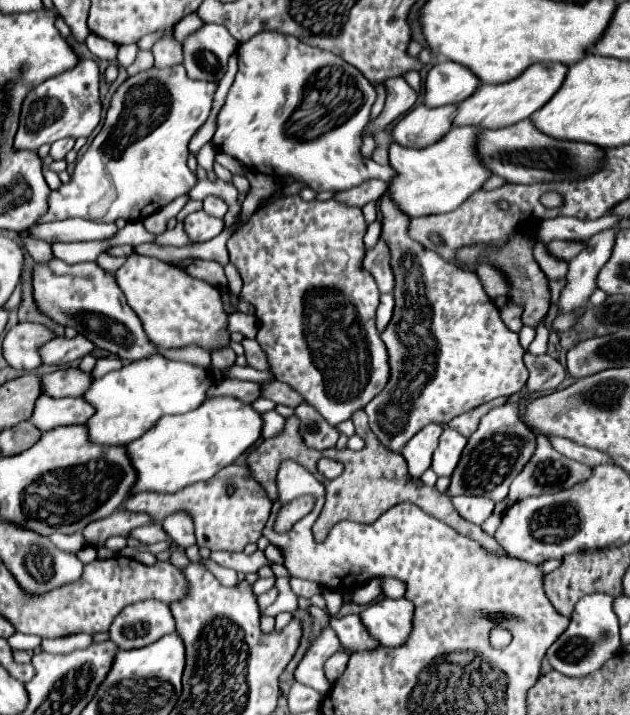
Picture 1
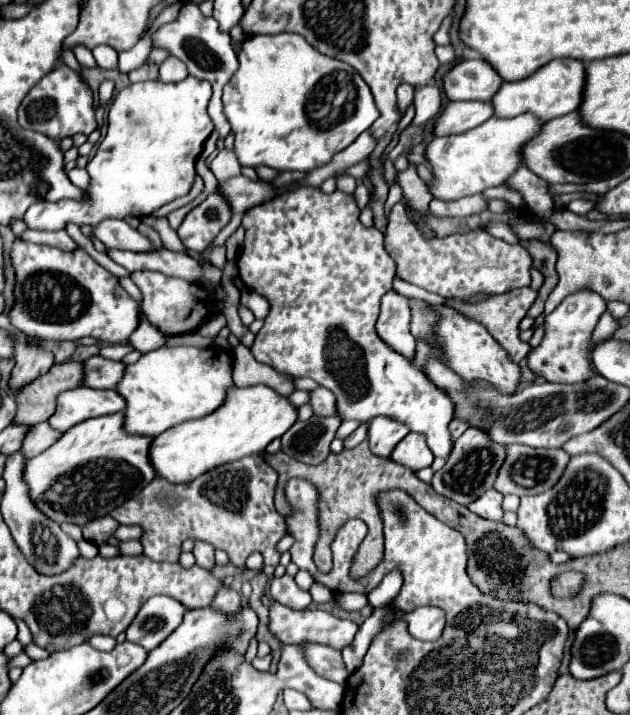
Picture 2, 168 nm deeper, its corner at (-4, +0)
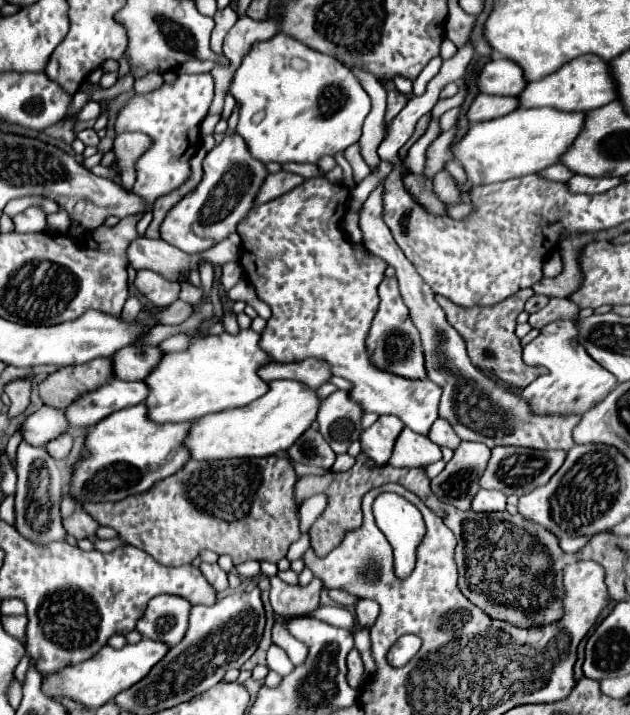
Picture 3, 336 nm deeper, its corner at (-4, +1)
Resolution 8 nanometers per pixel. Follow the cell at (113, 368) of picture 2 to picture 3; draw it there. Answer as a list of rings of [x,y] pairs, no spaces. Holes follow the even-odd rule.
[[[123,347],[113,355],[113,375],[125,381],[143,381],[161,355],[159,347]]]

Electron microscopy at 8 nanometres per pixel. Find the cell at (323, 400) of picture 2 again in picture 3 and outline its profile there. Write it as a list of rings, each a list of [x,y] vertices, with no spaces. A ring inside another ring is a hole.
[[[335,391],[321,401],[317,423],[325,441],[335,453],[345,453],[353,439],[361,435],[361,407],[353,403],[347,391]]]

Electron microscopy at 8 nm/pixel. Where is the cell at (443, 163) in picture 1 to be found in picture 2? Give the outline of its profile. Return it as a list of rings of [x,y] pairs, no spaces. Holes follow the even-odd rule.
[[[521,114],[515,118],[491,118],[485,124],[463,132],[435,138],[427,144],[427,158],[435,172],[431,194],[441,200],[459,200],[473,196],[491,186],[501,186],[507,178],[523,166],[523,148],[541,132],[543,120],[535,114]]]

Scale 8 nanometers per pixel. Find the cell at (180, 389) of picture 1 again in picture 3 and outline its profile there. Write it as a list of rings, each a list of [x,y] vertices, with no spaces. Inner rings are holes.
[[[253,329],[241,331],[239,335],[197,337],[189,341],[185,351],[165,353],[143,379],[143,383],[149,383],[149,395],[145,399],[145,407],[149,409],[147,417],[155,423],[183,423],[209,413],[243,407],[265,395],[269,387],[259,379],[257,369],[271,359],[261,351],[259,337]]]

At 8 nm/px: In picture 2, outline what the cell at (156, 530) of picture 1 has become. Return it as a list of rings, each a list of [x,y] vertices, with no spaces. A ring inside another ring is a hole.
[[[121,526],[115,530],[113,534],[117,540],[139,540],[141,536],[141,528],[133,528],[133,526]]]

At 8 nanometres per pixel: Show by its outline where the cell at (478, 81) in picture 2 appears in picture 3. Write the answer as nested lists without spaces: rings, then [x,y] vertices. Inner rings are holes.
[[[491,59],[477,77],[479,93],[487,95],[519,95],[525,87],[523,71],[509,59]]]

